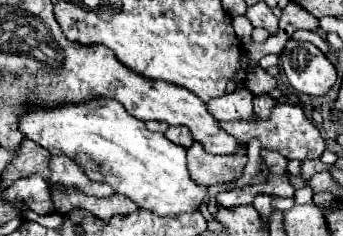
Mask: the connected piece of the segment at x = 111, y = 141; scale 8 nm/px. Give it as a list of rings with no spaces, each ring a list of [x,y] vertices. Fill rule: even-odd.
[[[96,98],[82,106],[34,110],[20,118],[20,130],[52,156],[74,160],[92,182],[108,182],[116,194],[128,196],[138,208],[154,214],[194,214],[210,196],[208,186],[192,180],[186,168],[186,148],[170,142],[160,132],[150,132],[142,120],[130,116],[114,100]]]

